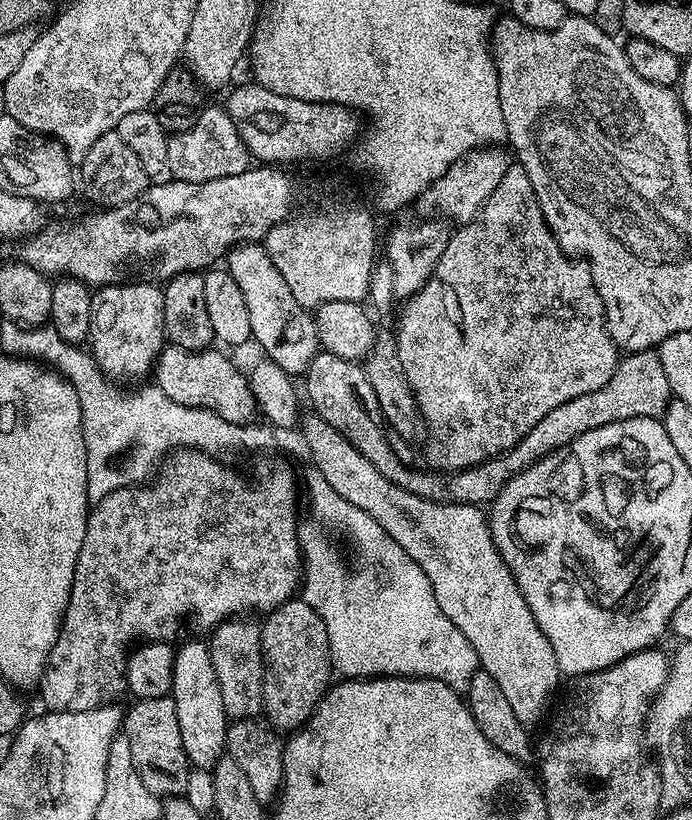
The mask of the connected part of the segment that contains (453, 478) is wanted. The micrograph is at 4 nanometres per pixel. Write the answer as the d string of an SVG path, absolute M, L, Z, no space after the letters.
M653 349L629 353L617 363L610 382L606 383L602 390L582 394L581 397L572 398L557 409L550 410L550 413L526 434L526 438L522 438L518 446L512 447L503 456L495 456L476 467L459 469L447 474L438 470L414 470L415 467L403 464L394 454L389 433L386 431L384 415L378 406L378 398L374 398L374 386L370 386L370 378L357 361L338 358L338 354L321 350L310 362L303 380L304 388L308 391L308 400L312 403L311 411L321 416L330 426L337 428L356 447L358 454L362 454L366 462L374 465L374 470L378 470L382 478L390 478L394 486L402 486L402 490L410 490L410 494L416 494L428 501L477 506L490 504L511 477L523 472L530 465L539 463L550 452L560 447L566 448L582 434L597 429L598 426L625 421L628 418L659 419L663 417L672 399L669 380L662 368L659 353Z

